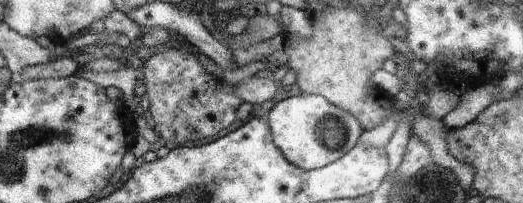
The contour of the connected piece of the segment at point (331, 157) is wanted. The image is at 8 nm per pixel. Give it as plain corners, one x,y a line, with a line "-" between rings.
298,94
278,102
266,118
276,148
291,164
304,170
326,167
342,159
360,140
363,128
360,121
343,108
333,105
323,96

